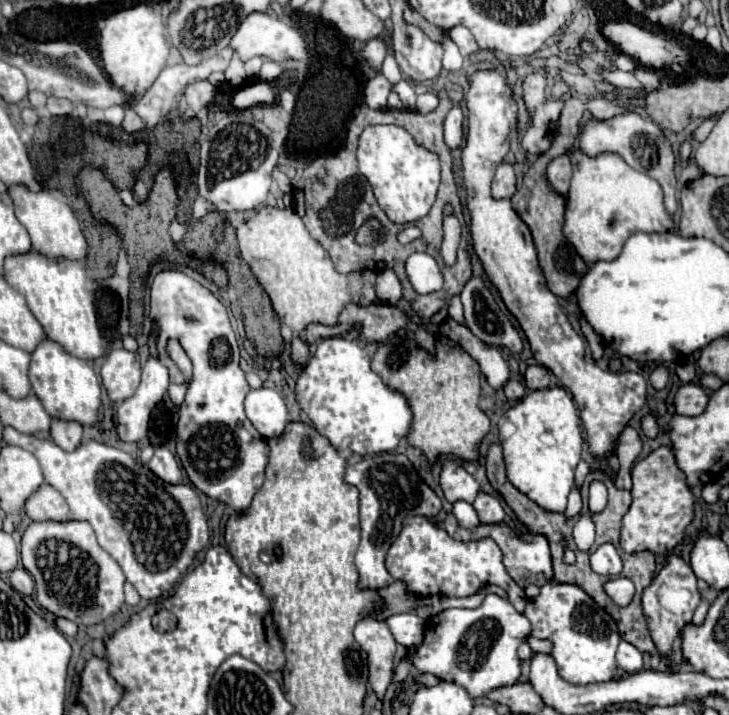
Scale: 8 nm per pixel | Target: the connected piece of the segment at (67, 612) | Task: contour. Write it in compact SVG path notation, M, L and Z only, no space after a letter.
M30 522L22 534L22 564L36 582L36 600L54 616L68 618L78 626L94 626L114 616L124 604L124 572L118 562L100 548L96 534L88 522Z

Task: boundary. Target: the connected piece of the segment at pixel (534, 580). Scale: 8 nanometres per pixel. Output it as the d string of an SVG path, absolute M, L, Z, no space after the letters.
M448 512L448 518L444 520L442 528L446 528L446 532L456 538L456 540L478 540L478 538L484 538L484 536L490 536L498 542L498 546L502 548L504 552L504 564L506 564L506 570L508 574L514 578L514 582L522 588L526 588L528 584L538 584L538 586L544 586L546 582L552 580L552 558L550 558L550 546L548 546L548 540L546 536L542 534L516 534L510 526L506 524L478 524L478 528L472 528L472 530L466 530L458 524L456 516L452 512Z

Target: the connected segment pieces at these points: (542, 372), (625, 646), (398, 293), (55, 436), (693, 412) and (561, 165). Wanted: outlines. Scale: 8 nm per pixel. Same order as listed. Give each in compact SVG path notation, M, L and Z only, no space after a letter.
M530 366L524 378L530 390L542 390L550 386L550 372L544 366Z
M622 640L620 646L618 646L618 652L616 652L616 660L618 660L618 666L632 674L632 672L638 672L642 668L642 654L636 646L632 646L630 642Z
M380 272L376 280L376 298L384 304L396 304L402 298L402 286L394 272Z
M54 418L50 426L50 434L52 434L52 442L66 452L72 452L74 448L78 448L78 444L82 444L82 426L78 422L64 422Z
M684 384L674 396L674 408L680 416L698 416L708 404L708 394L698 384Z
M558 156L554 158L550 164L548 164L548 180L552 184L552 188L558 192L558 194L566 194L568 192L568 186L570 186L570 178L572 178L572 168L570 168L570 160L568 156Z

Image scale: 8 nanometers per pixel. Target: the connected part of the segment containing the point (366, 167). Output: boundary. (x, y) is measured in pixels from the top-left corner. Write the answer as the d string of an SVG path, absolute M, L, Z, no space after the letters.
M368 126L358 140L358 166L368 178L380 208L392 222L416 222L430 212L440 184L440 160L434 152L416 144L404 128Z

